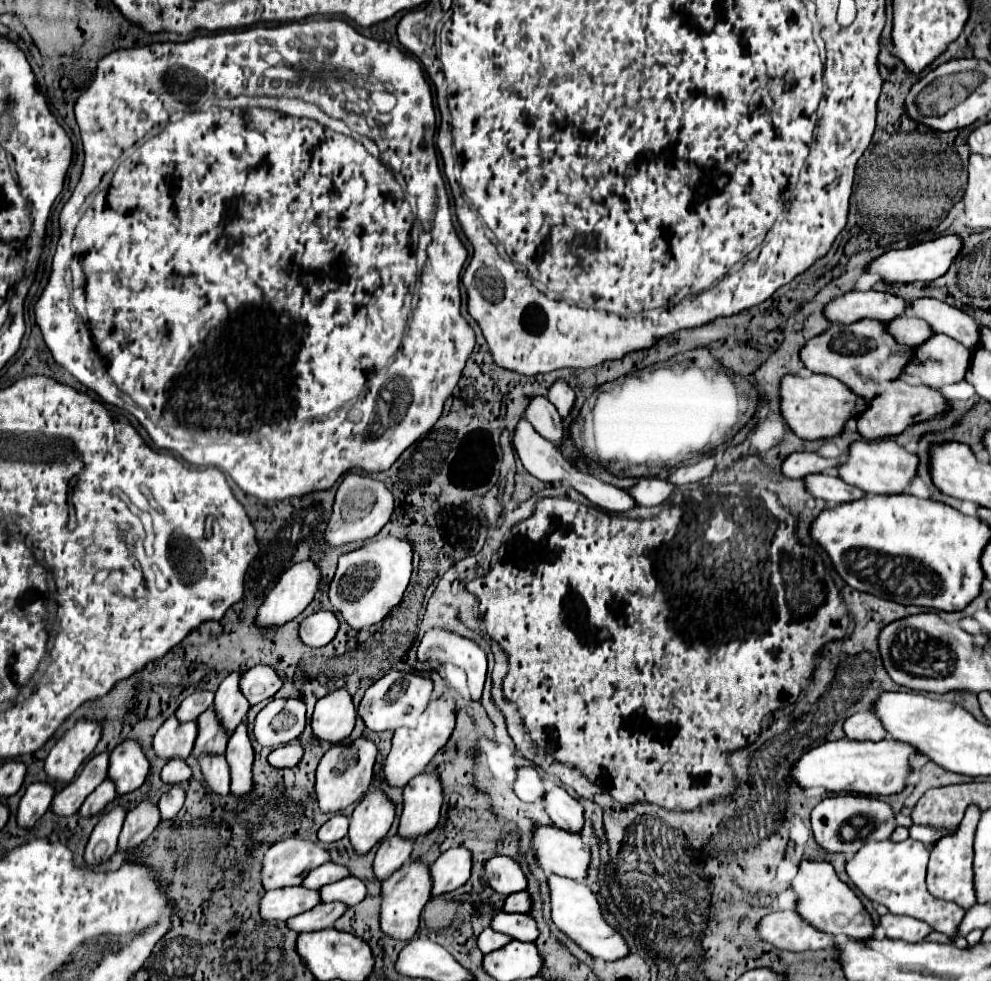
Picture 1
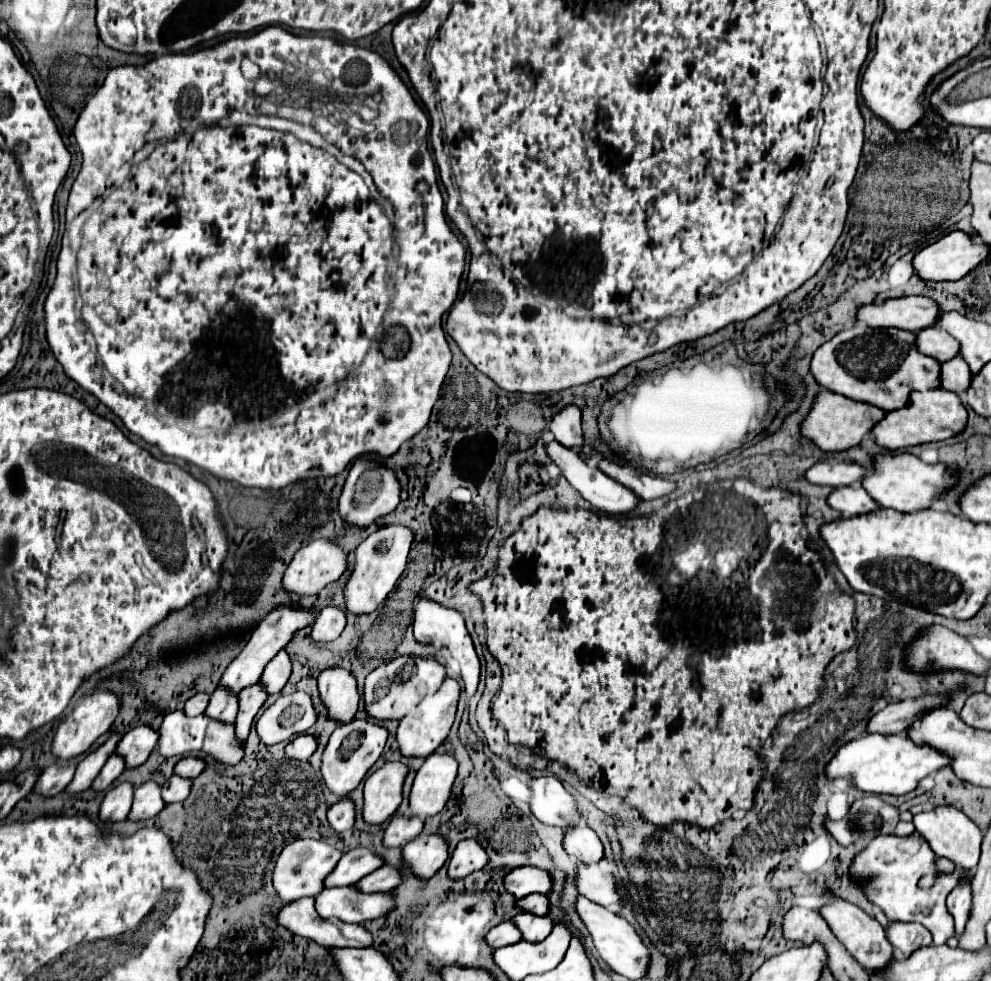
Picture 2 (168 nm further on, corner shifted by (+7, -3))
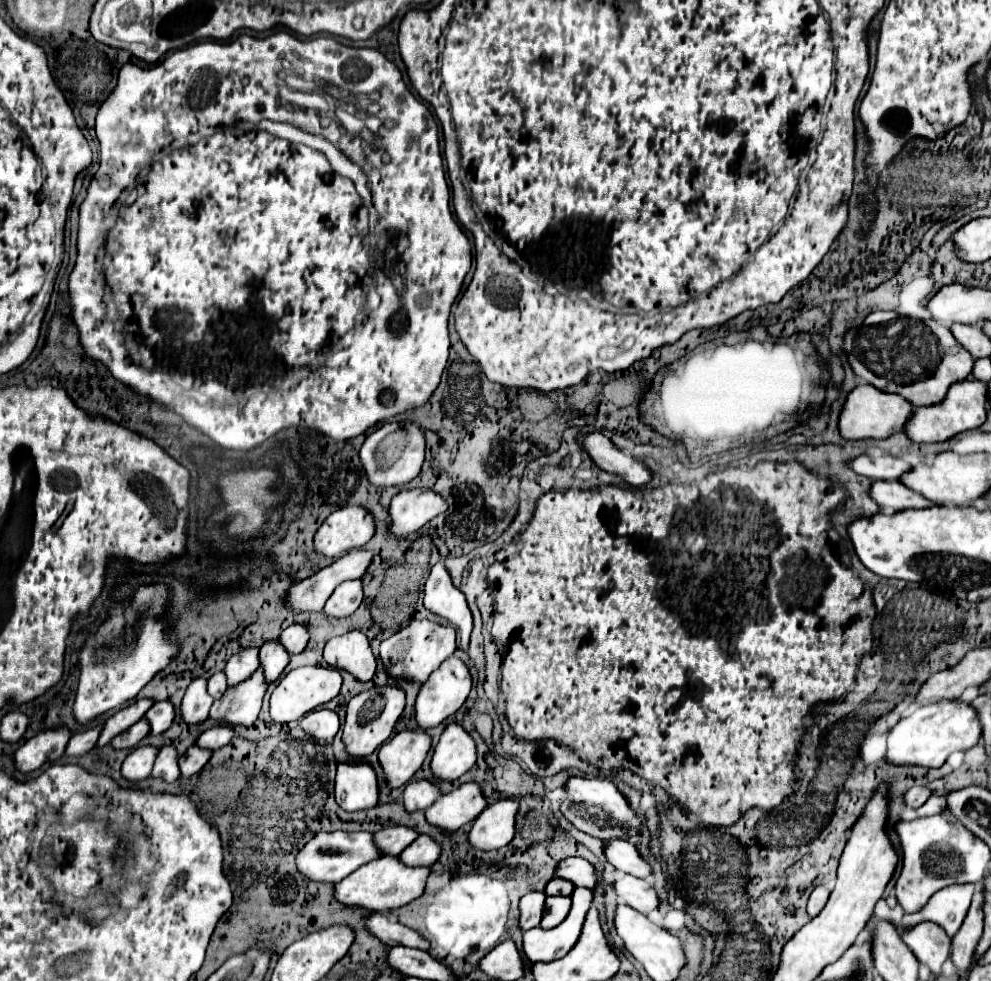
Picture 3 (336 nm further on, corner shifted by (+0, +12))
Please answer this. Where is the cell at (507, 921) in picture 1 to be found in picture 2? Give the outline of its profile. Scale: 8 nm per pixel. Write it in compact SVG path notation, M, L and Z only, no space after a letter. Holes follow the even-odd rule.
M519 913L517 917L513 917L515 925L519 927L519 931L523 933L523 939L527 941L543 941L551 931L553 931L553 919L545 917L537 917L537 915L529 915L529 913Z

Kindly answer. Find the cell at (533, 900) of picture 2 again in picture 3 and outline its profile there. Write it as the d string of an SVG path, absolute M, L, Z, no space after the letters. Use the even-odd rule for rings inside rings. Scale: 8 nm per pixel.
M552 878L546 888L544 888L544 894L546 896L570 896L574 890L572 882L568 880L560 880L560 878Z

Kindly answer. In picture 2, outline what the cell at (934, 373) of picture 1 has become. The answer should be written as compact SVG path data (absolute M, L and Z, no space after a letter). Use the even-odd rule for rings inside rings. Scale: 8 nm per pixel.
M955 357L941 365L941 387L947 391L955 391L955 393L967 391L971 379L973 373L969 371L969 365L961 357Z

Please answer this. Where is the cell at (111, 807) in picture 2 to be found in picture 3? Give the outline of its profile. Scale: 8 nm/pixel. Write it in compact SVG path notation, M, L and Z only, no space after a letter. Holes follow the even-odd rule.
M142 746L142 748L132 750L126 756L126 760L122 762L122 778L126 778L128 782L140 782L140 780L148 778L152 772L156 754L158 754L158 750L152 746Z

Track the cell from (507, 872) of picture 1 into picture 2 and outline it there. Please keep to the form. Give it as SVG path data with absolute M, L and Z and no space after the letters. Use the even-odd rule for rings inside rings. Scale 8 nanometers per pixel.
M517 867L509 875L505 875L505 887L517 899L531 893L549 893L551 883L551 873L537 867Z

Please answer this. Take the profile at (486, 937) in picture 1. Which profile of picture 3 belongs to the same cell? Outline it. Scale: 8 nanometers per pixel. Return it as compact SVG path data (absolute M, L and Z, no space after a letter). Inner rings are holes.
M530 892L524 898L520 898L520 916L518 926L520 930L530 930L540 924L542 912L544 912L544 892Z

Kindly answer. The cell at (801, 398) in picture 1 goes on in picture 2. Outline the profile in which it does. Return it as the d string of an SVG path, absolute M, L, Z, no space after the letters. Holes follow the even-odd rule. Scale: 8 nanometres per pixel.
M825 391L825 393L817 395L809 415L801 423L801 431L807 439L811 439L825 453L847 451L847 449L859 445L861 439L865 435L869 435L871 429L883 417L885 417L885 411L881 411L879 407L873 407L873 405L861 403L861 401L853 401L853 399L849 399L845 395L839 395L839 393L833 393L833 391Z

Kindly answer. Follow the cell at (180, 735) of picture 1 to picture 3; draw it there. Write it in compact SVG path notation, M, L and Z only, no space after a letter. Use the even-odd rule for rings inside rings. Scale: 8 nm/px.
M196 678L180 704L180 712L182 712L182 720L186 726L198 726L204 720L208 720L208 712L212 706L212 696L208 696L206 692L206 680L204 678Z

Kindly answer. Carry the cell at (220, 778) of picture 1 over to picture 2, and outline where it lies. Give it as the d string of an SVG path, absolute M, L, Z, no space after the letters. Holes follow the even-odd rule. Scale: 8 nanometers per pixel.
M211 719L205 733L205 745L203 753L221 759L223 763L239 763L243 759L245 747L243 743L237 743L235 727L233 723L221 723L217 719Z

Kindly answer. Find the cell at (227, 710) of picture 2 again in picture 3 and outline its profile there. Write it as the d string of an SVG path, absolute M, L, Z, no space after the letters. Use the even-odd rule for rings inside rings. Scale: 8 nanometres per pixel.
M248 648L242 650L240 654L232 656L224 668L228 686L236 686L244 680L248 680L248 676L252 676L258 670L260 662L258 662L258 650L256 648Z

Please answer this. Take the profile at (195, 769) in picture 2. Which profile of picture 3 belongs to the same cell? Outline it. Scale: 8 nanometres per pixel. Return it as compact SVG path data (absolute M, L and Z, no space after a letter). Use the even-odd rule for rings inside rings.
M216 726L216 728L210 728L206 732L202 732L196 740L196 746L198 748L208 748L208 750L218 750L220 746L228 744L230 738L232 738L232 728L228 726Z

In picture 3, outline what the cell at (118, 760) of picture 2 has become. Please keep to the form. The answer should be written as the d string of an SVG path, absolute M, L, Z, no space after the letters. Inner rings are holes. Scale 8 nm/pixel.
M142 718L138 720L132 728L128 728L126 732L122 732L120 736L116 736L112 740L112 748L114 750L126 750L126 748L132 748L132 746L138 746L138 742L148 734L148 722Z

